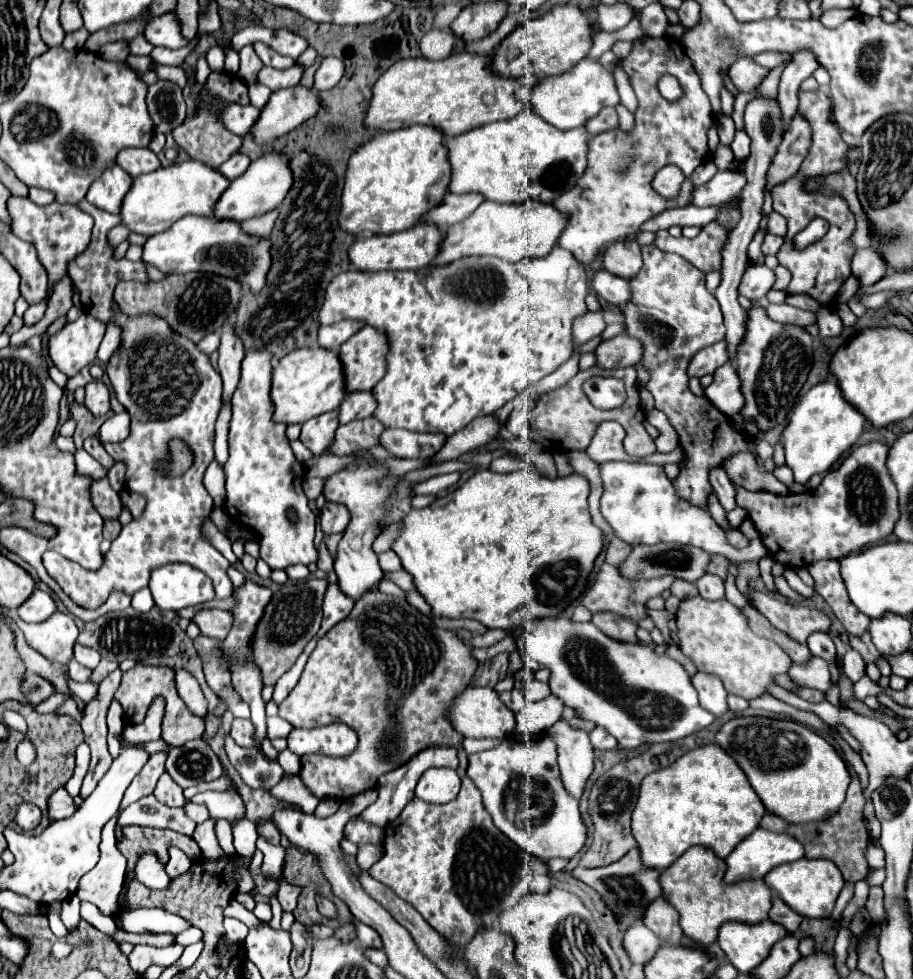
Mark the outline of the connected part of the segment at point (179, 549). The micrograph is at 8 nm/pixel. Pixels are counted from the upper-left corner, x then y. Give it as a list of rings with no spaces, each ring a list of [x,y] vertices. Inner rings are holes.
[[[82,200],[78,206],[94,218],[94,230],[90,248],[78,256],[78,260],[70,262],[68,276],[72,278],[74,288],[80,292],[82,306],[90,316],[104,324],[116,322],[122,328],[122,342],[108,360],[106,372],[120,404],[130,410],[132,434],[124,442],[108,444],[108,454],[114,460],[126,462],[126,488],[144,494],[148,504],[138,522],[124,526],[118,538],[112,540],[100,570],[84,570],[56,552],[46,552],[42,556],[44,566],[48,574],[62,586],[62,590],[84,608],[98,608],[112,590],[132,596],[148,586],[150,572],[156,566],[168,562],[186,562],[196,566],[212,580],[218,600],[230,598],[234,586],[226,570],[232,564],[200,532],[204,518],[212,512],[212,498],[202,484],[202,476],[214,458],[214,422],[222,406],[222,378],[212,366],[210,356],[204,354],[190,338],[174,332],[158,314],[146,312],[128,316],[114,312],[112,292],[116,284],[122,280],[148,282],[146,268],[142,262],[112,258],[112,248],[106,244],[106,234],[120,222],[118,214],[98,212],[98,208],[86,204],[86,200]],[[174,436],[184,438],[192,448],[194,466],[180,478],[164,478],[154,472],[154,462],[156,458],[166,456],[166,442]]]

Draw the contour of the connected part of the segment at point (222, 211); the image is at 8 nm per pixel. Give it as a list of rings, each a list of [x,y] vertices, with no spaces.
[[[264,154],[256,162],[250,164],[250,168],[236,180],[230,182],[230,186],[222,192],[218,198],[218,204],[214,206],[214,218],[218,220],[234,220],[234,222],[244,222],[254,216],[266,214],[274,210],[280,200],[286,196],[290,190],[290,168],[286,168],[286,158],[282,154]]]

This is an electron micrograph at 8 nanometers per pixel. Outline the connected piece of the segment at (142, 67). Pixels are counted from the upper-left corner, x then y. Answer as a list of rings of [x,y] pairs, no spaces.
[[[128,56],[128,60],[126,60],[128,64],[130,64],[130,68],[134,68],[136,72],[148,72],[150,70],[150,64],[152,64],[152,60],[150,60],[150,56]]]

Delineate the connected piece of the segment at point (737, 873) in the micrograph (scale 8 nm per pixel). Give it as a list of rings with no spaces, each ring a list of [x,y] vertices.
[[[756,828],[750,836],[746,836],[726,858],[726,874],[724,874],[724,882],[742,882],[742,880],[756,880],[756,878],[764,878],[772,868],[786,864],[786,862],[794,862],[798,858],[804,856],[804,848],[798,840],[794,840],[788,834],[774,834],[774,832],[766,832],[762,828]]]

